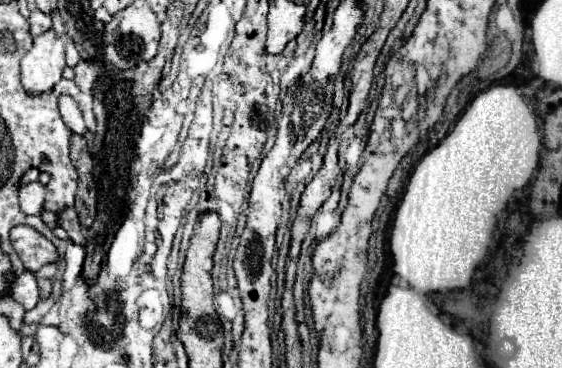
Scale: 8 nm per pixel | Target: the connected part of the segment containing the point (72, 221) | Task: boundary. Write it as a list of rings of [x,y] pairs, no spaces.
[[[67,207],[57,213],[57,225],[69,233],[69,239],[73,243],[81,243],[81,225],[73,207]]]

